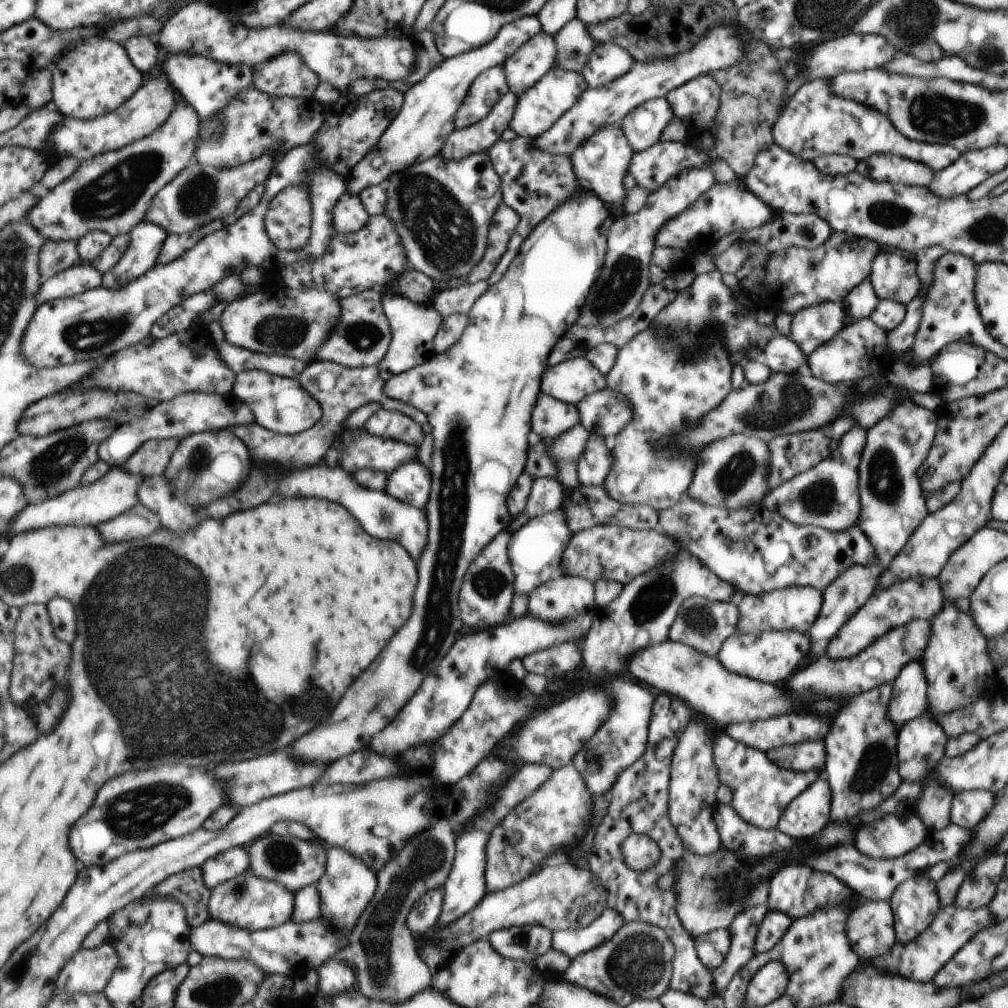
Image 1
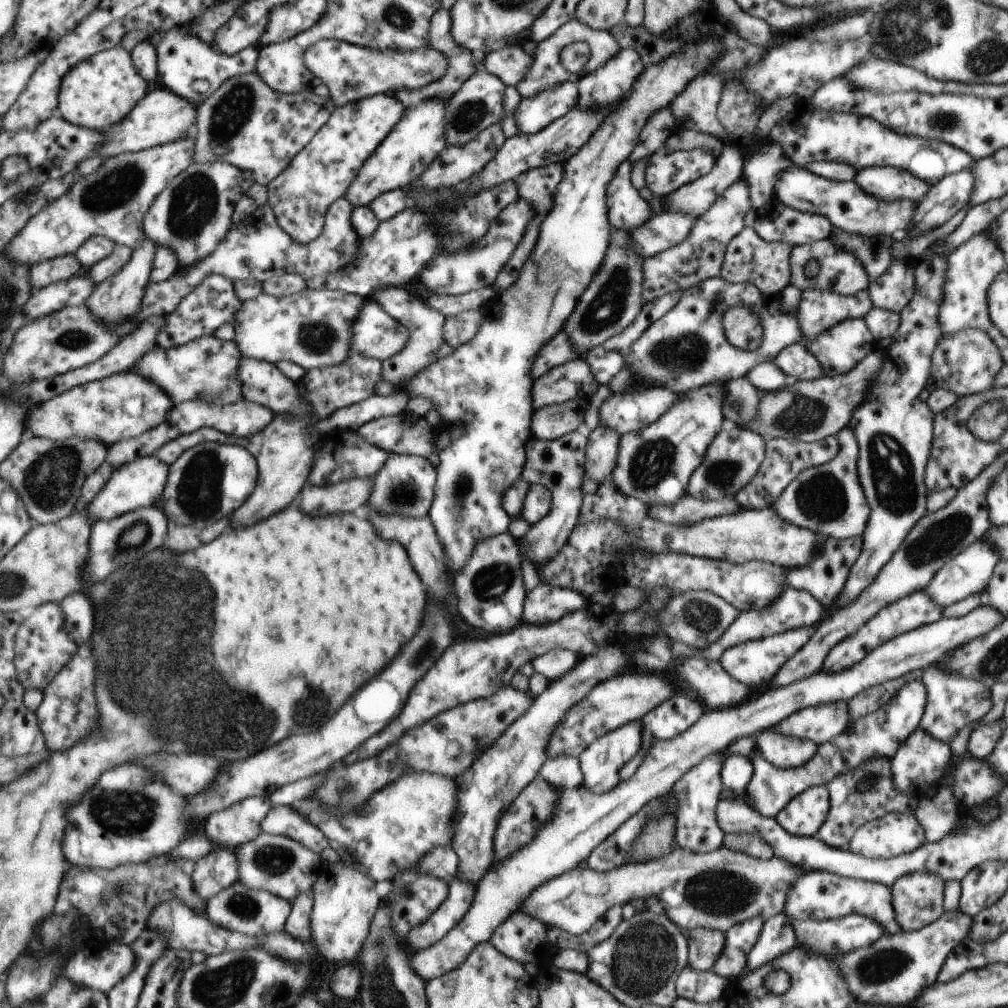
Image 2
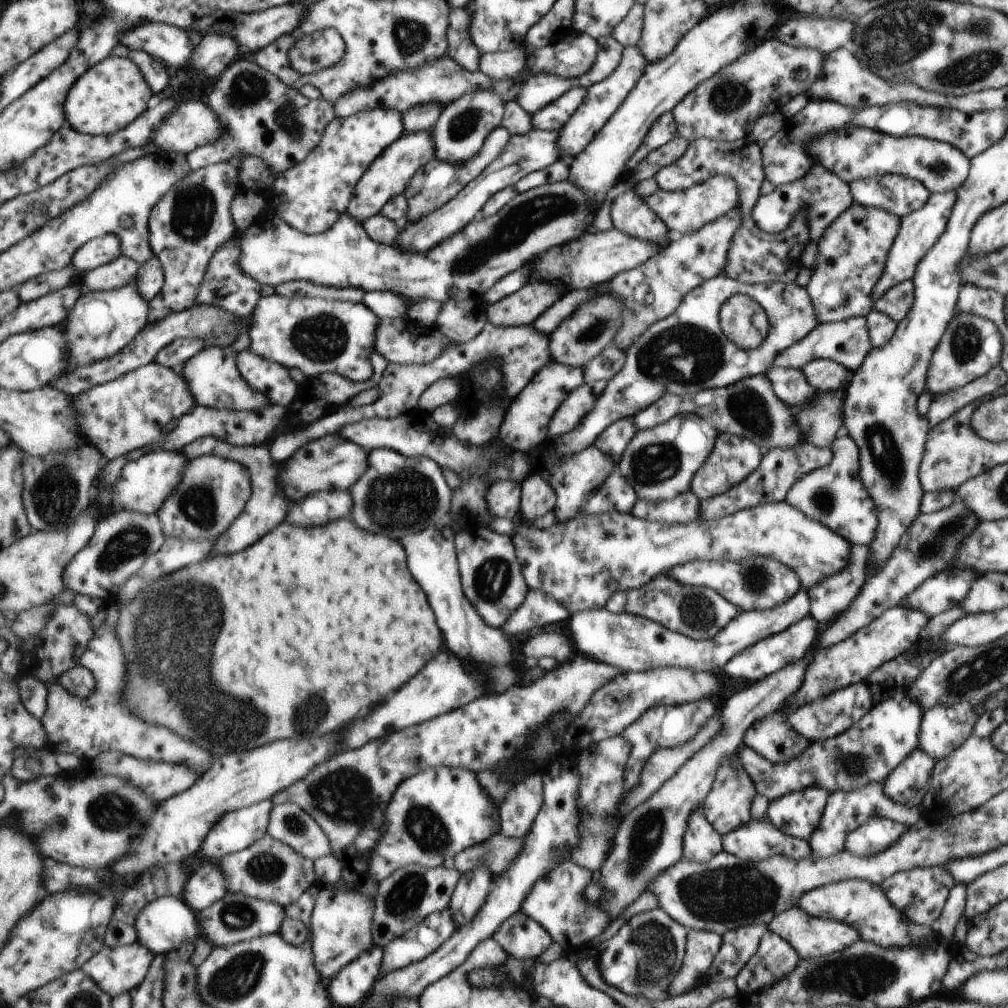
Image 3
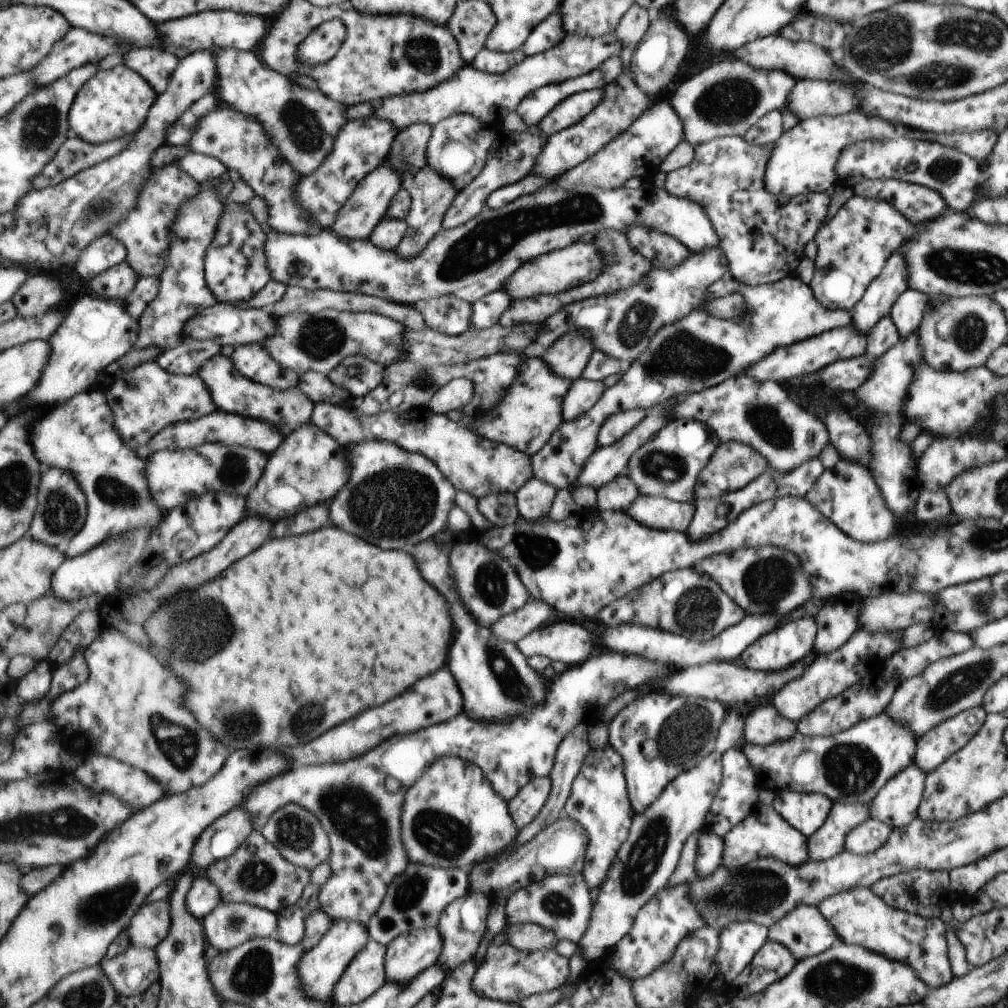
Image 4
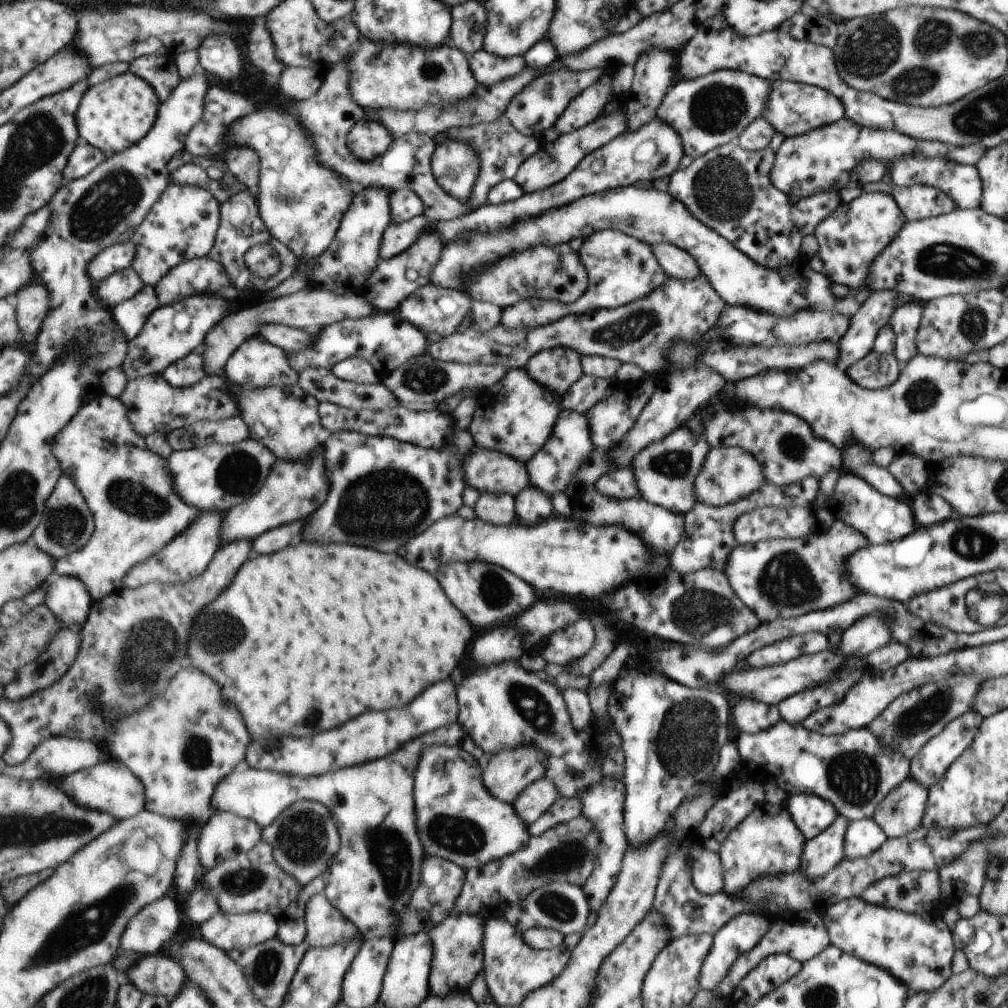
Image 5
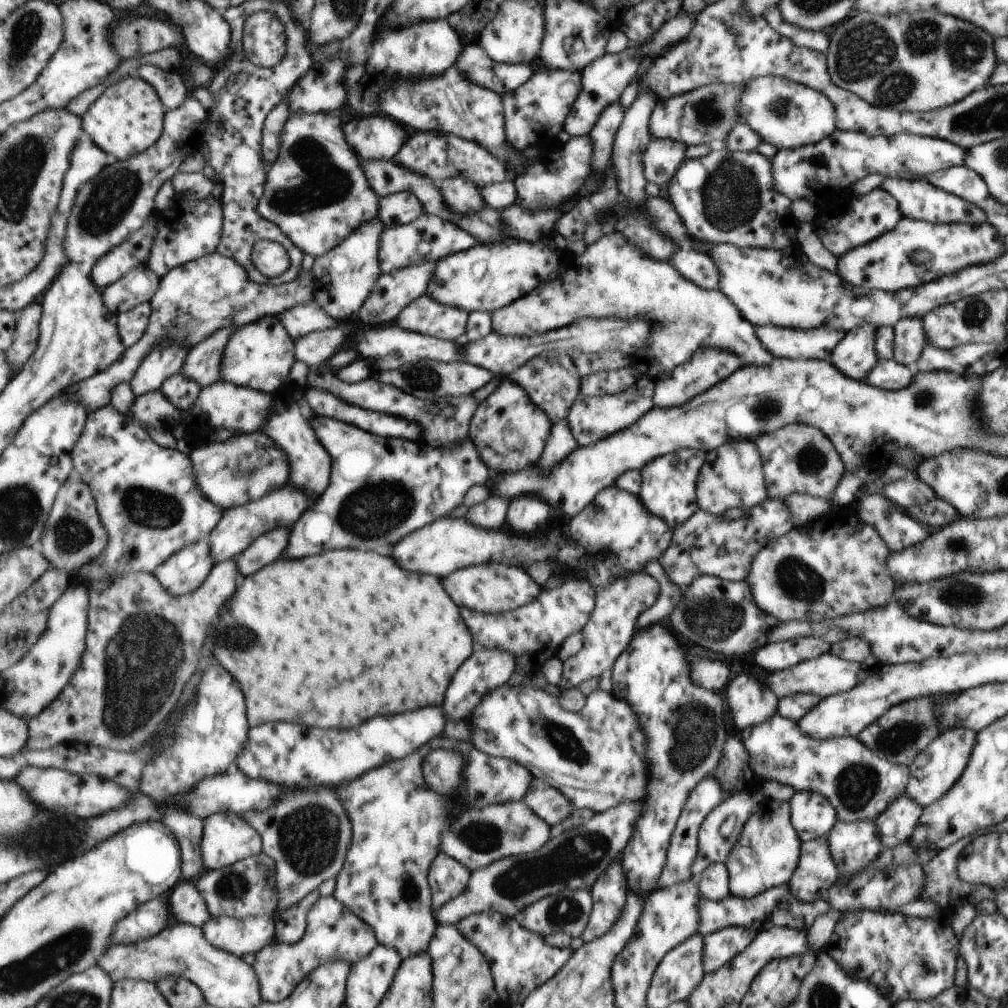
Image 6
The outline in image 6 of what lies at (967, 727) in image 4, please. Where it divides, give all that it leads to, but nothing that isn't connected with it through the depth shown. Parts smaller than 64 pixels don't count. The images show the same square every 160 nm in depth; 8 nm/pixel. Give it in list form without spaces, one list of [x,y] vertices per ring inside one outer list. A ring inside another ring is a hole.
[[[951,728],[941,730],[923,751],[918,752],[917,758],[907,765],[910,776],[903,795],[915,801],[921,808],[941,799],[965,770],[976,739],[977,733],[973,730]]]

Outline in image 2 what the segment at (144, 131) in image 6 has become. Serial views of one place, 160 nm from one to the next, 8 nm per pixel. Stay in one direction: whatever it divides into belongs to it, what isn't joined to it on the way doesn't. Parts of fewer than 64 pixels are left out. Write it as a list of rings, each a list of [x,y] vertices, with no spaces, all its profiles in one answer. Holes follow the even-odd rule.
[[[115,46],[71,68],[63,80],[62,92],[59,92],[58,115],[76,126],[90,130],[111,130],[113,124],[126,119],[147,96],[148,83],[135,68],[131,52]]]

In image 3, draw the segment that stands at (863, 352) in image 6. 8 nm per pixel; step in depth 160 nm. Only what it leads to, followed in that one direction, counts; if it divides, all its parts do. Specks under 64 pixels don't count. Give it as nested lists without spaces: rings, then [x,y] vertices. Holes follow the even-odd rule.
[[[947,191],[943,194],[931,193],[926,204],[920,209],[900,217],[900,227],[888,250],[881,276],[879,276],[870,292],[872,306],[876,300],[884,295],[887,289],[912,278],[921,257],[935,244],[935,241],[945,230],[955,199],[956,193],[953,191]]]

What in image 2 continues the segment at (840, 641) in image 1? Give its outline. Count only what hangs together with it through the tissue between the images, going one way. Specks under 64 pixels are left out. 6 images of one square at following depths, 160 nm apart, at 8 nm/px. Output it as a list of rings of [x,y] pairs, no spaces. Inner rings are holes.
[[[921,590],[903,596],[903,599],[895,600],[895,603],[881,608],[875,616],[871,616],[871,619],[863,624],[862,628],[859,628],[858,632],[847,636],[842,643],[835,644],[835,647],[826,653],[827,664],[822,664],[820,670],[822,672],[842,672],[845,668],[850,668],[851,664],[859,663],[863,656],[874,651],[879,644],[887,643],[887,640],[895,639],[895,636],[903,635],[905,632],[915,631],[915,628],[935,623],[941,618],[941,608],[935,604],[929,593]]]

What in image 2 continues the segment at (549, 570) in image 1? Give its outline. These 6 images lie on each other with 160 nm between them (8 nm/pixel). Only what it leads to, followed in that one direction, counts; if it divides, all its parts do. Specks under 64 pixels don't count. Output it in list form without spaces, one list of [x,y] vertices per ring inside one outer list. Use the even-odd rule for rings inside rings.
[[[582,429],[565,434],[556,440],[541,441],[531,437],[525,448],[526,464],[521,478],[530,485],[543,485],[551,491],[550,511],[537,523],[533,523],[522,536],[519,548],[538,568],[566,543],[573,527],[578,524],[578,514],[582,505],[581,482],[584,480],[586,437]]]

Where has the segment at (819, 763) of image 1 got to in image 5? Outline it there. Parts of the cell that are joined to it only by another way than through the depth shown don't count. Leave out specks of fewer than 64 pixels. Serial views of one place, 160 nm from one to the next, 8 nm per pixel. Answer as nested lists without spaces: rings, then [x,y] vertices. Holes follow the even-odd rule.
[[[735,699],[734,724],[739,733],[757,734],[782,722],[775,705],[757,700]]]

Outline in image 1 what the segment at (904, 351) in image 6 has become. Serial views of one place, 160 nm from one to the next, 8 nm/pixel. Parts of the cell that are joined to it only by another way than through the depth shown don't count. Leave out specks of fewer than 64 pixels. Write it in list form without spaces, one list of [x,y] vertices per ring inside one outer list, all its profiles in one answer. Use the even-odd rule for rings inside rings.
[[[881,249],[873,262],[870,284],[875,297],[907,305],[921,290],[917,258],[905,251]]]

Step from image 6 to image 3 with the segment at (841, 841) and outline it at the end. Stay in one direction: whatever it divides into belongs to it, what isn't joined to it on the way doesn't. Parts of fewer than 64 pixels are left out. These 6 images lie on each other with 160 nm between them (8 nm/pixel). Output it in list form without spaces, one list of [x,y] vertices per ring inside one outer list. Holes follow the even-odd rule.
[[[886,818],[869,819],[846,836],[845,850],[853,856],[877,855],[899,840],[901,834],[905,834],[905,830],[906,825]]]

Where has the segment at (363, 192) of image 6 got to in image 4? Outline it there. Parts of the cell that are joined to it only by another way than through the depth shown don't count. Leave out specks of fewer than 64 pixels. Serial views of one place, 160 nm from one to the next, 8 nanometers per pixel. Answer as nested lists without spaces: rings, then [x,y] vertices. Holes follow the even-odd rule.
[[[222,105],[200,120],[189,148],[195,153],[217,157],[229,171],[240,172],[243,180],[267,204],[266,227],[278,233],[303,236],[317,236],[324,229],[324,226],[295,199],[295,188],[303,175],[286,161],[257,117]]]

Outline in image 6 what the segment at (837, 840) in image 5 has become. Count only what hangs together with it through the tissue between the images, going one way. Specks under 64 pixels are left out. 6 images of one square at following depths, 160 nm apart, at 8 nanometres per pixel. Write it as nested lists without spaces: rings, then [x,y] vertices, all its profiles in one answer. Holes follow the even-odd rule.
[[[827,837],[802,841],[801,858],[798,860],[797,870],[791,875],[787,886],[789,892],[797,899],[797,902],[810,903],[815,899],[824,897],[824,892],[833,886],[839,878],[839,874],[839,868],[834,864],[829,844],[827,844]]]

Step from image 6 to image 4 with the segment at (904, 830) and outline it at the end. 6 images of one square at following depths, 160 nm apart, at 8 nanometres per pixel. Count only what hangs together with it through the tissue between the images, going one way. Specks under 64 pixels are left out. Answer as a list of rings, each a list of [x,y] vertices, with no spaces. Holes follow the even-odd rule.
[[[914,764],[898,772],[871,799],[869,818],[882,821],[893,830],[917,818],[926,774]]]

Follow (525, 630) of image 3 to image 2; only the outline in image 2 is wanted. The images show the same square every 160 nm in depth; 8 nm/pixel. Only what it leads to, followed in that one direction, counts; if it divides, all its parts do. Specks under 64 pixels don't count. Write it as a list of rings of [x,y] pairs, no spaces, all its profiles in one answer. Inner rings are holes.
[[[539,582],[534,588],[527,591],[526,602],[523,607],[523,622],[527,625],[544,625],[558,621],[563,615],[571,615],[581,607],[585,607],[585,597],[577,590],[560,589],[555,586]]]

